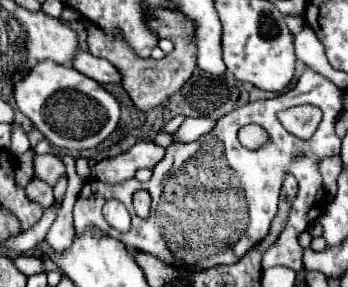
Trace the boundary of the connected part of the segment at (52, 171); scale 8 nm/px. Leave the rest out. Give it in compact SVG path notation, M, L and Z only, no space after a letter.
M35 155L35 177L41 177L49 185L55 185L65 175L65 165L55 155Z

